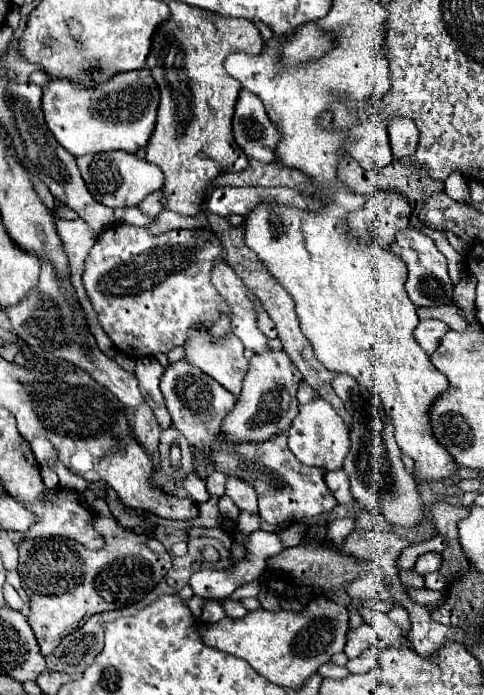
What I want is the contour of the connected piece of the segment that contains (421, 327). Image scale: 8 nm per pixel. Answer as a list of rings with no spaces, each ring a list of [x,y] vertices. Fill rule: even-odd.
[[[425,319],[425,321],[419,321],[419,325],[415,327],[413,335],[415,335],[417,343],[421,345],[421,349],[423,349],[427,355],[431,355],[431,353],[437,349],[441,337],[443,337],[447,331],[449,331],[449,327],[447,327],[443,321]]]

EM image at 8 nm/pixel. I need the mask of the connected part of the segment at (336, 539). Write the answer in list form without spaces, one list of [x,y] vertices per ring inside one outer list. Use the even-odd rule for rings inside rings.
[[[345,517],[345,519],[335,519],[331,525],[329,525],[329,529],[327,529],[327,541],[329,543],[341,543],[341,541],[345,541],[345,535],[349,535],[351,531],[353,531],[353,525],[355,525],[355,521],[353,519],[349,519],[349,517]]]

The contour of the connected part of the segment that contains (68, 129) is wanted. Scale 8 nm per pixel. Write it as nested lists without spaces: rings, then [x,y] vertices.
[[[147,67],[119,73],[95,89],[81,89],[67,79],[53,79],[43,93],[43,113],[47,125],[55,139],[75,157],[115,149],[127,153],[145,149],[157,121],[157,105],[157,83]]]

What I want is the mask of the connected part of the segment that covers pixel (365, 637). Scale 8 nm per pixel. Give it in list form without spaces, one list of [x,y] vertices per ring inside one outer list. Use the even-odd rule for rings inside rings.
[[[363,623],[361,627],[353,629],[347,633],[347,645],[345,645],[345,655],[347,657],[359,657],[363,649],[367,649],[369,645],[375,645],[377,635],[375,629],[367,623]]]

